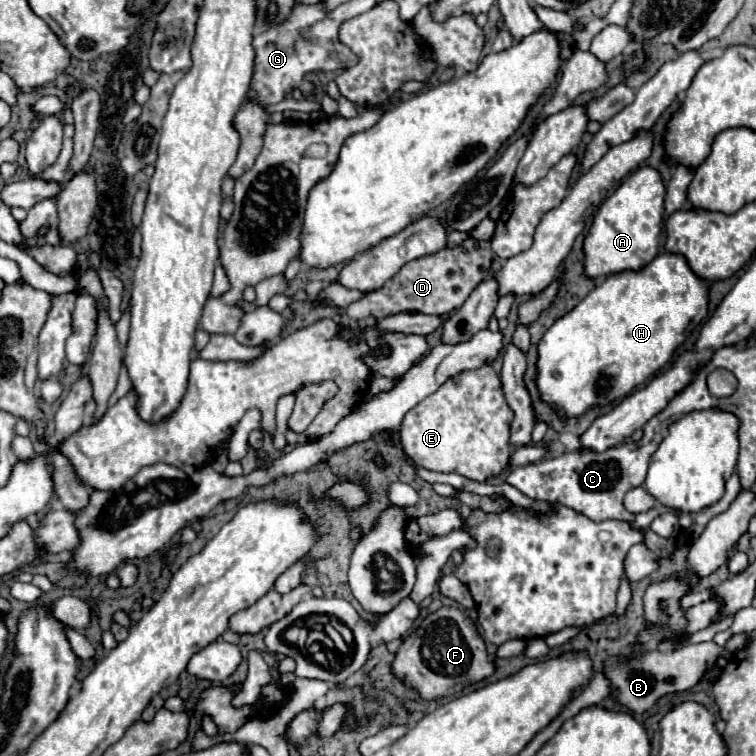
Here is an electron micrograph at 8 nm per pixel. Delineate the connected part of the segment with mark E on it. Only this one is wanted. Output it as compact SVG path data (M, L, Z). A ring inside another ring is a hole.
M482 366L476 370L464 370L452 378L448 378L434 394L426 396L412 410L406 412L400 430L400 442L408 458L426 470L432 472L454 472L466 476L476 482L486 482L490 476L498 476L508 466L510 456L510 422L512 410L504 400L502 384L492 366Z

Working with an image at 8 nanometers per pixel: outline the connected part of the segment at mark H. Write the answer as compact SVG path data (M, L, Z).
M662 252L658 254L652 262L648 262L642 270L624 270L624 272L618 272L618 274L610 274L606 280L598 282L598 286L572 310L568 312L568 316L562 316L560 320L556 320L556 324L552 324L552 328L542 336L540 344L538 344L538 388L540 388L540 394L542 394L542 400L550 402L558 412L560 416L580 416L584 412L588 412L592 406L608 406L608 404L614 404L616 400L628 396L636 384L642 384L646 382L646 378L650 378L652 374L656 374L662 366L666 366L674 352L684 344L686 336L686 328L690 324L690 320L702 310L702 308L708 308L708 292L700 292L704 288L704 280L700 280L700 276L696 276L686 258L682 254L670 254L670 252Z

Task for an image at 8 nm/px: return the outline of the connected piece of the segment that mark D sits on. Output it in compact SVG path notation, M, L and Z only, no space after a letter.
M466 238L462 244L454 248L442 248L434 254L426 254L416 258L400 268L396 276L392 276L382 288L362 294L360 300L352 302L346 308L346 314L352 320L366 320L370 316L384 318L398 312L424 312L424 314L450 314L460 308L470 292L490 276L490 268L494 262L494 252L490 242Z

